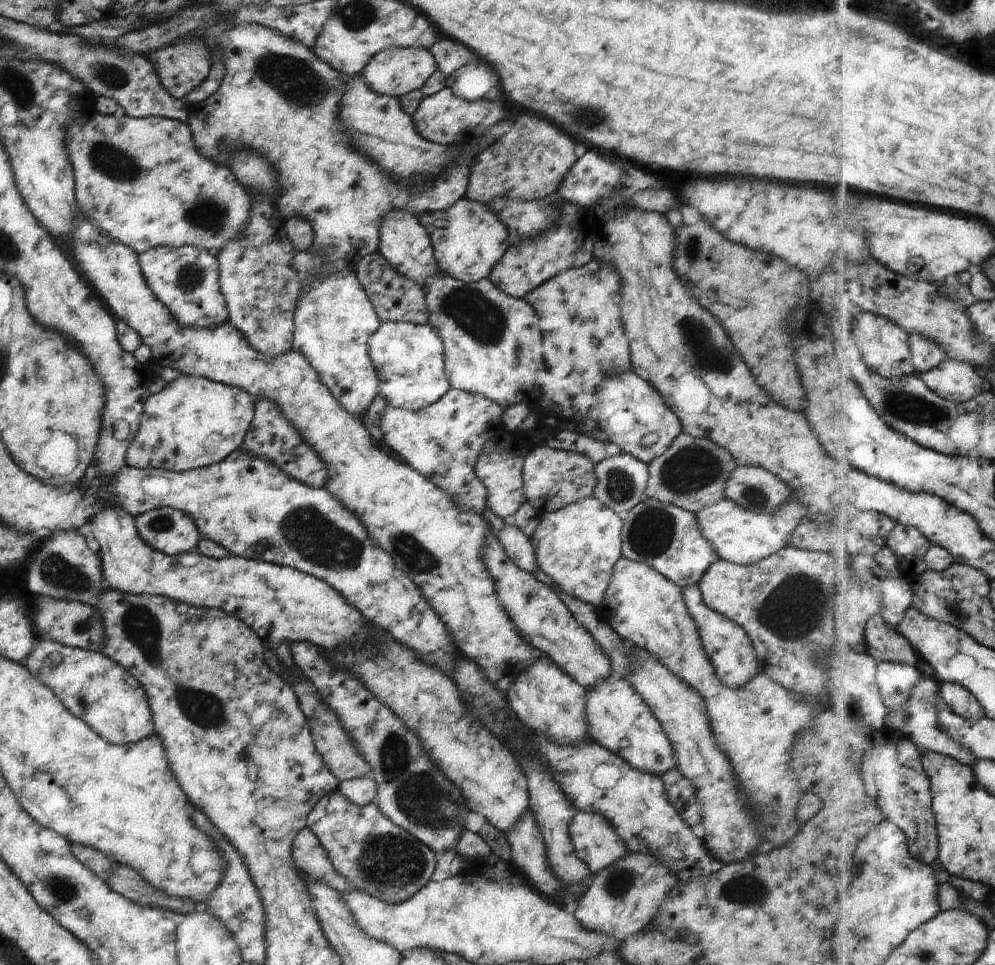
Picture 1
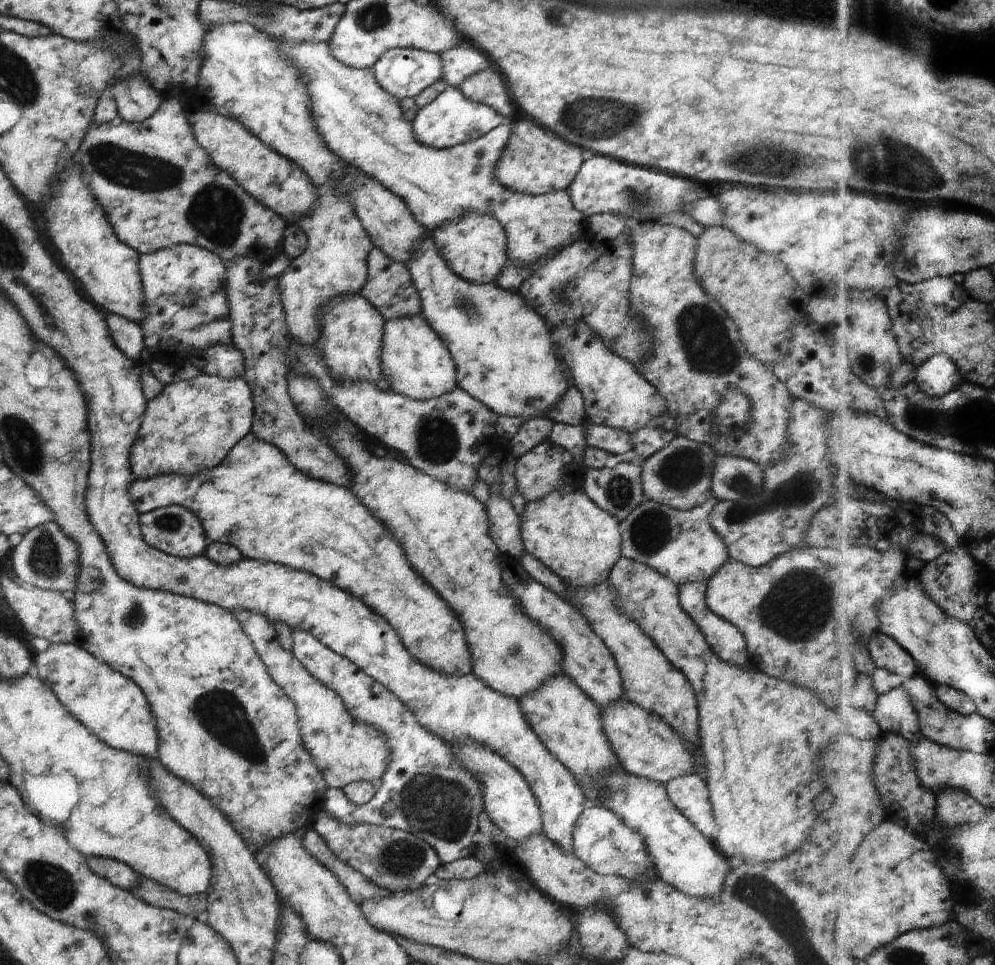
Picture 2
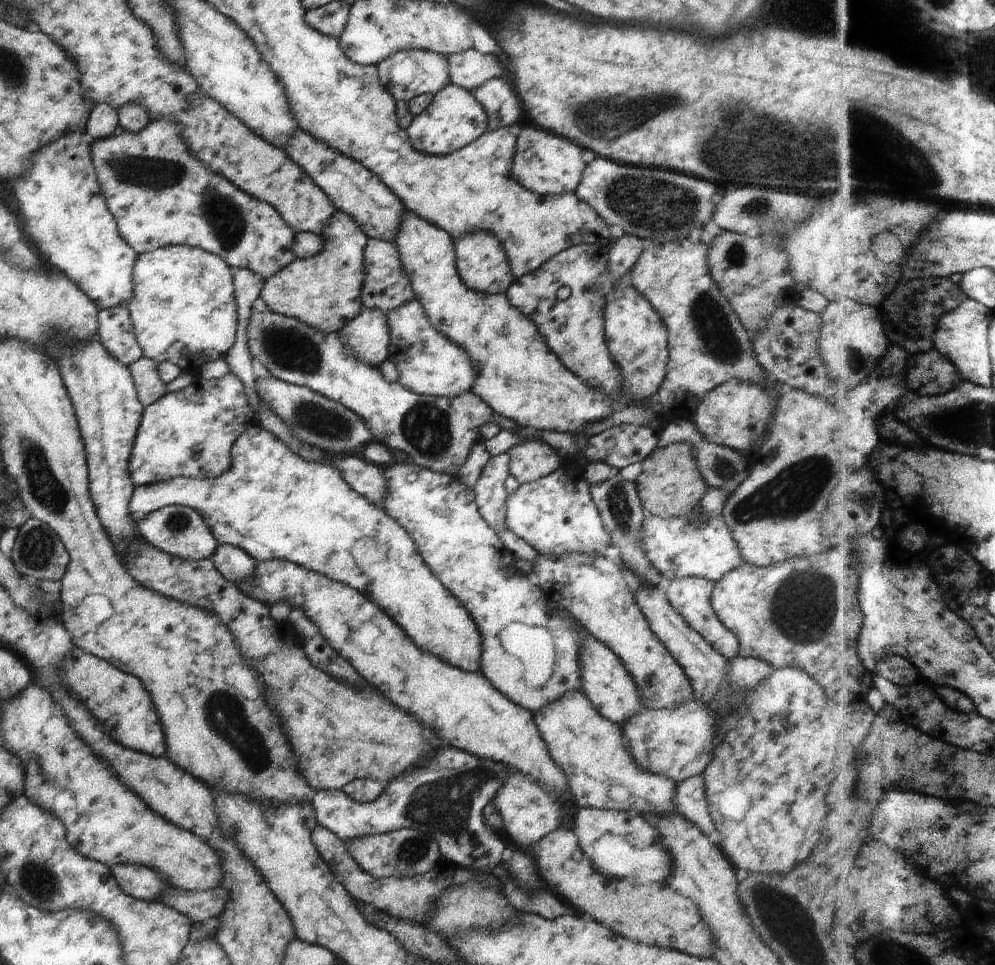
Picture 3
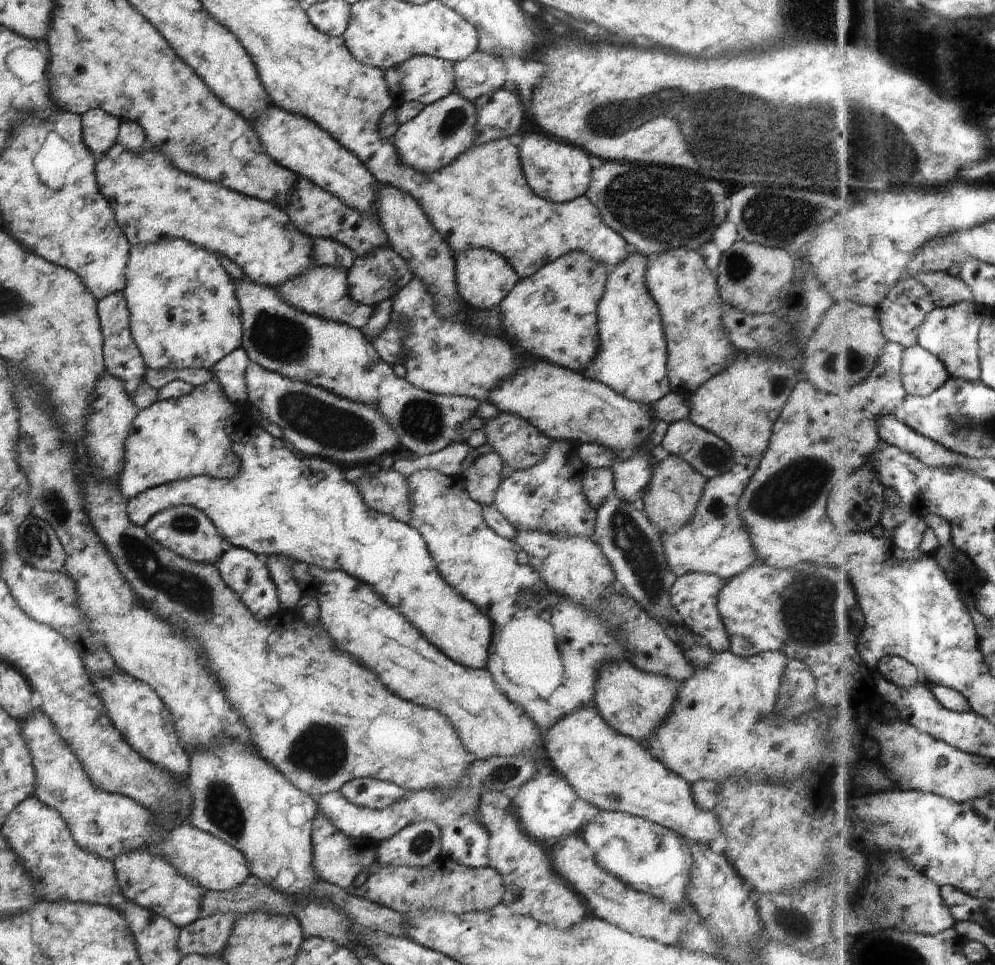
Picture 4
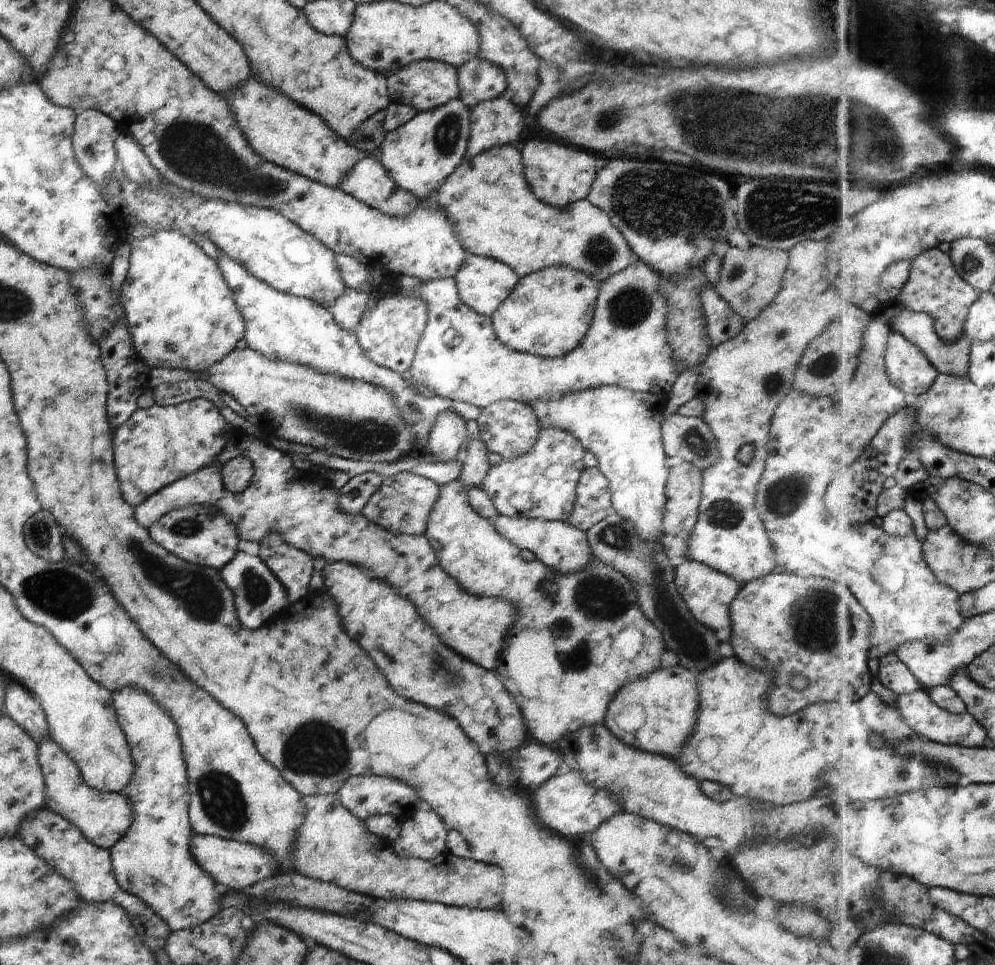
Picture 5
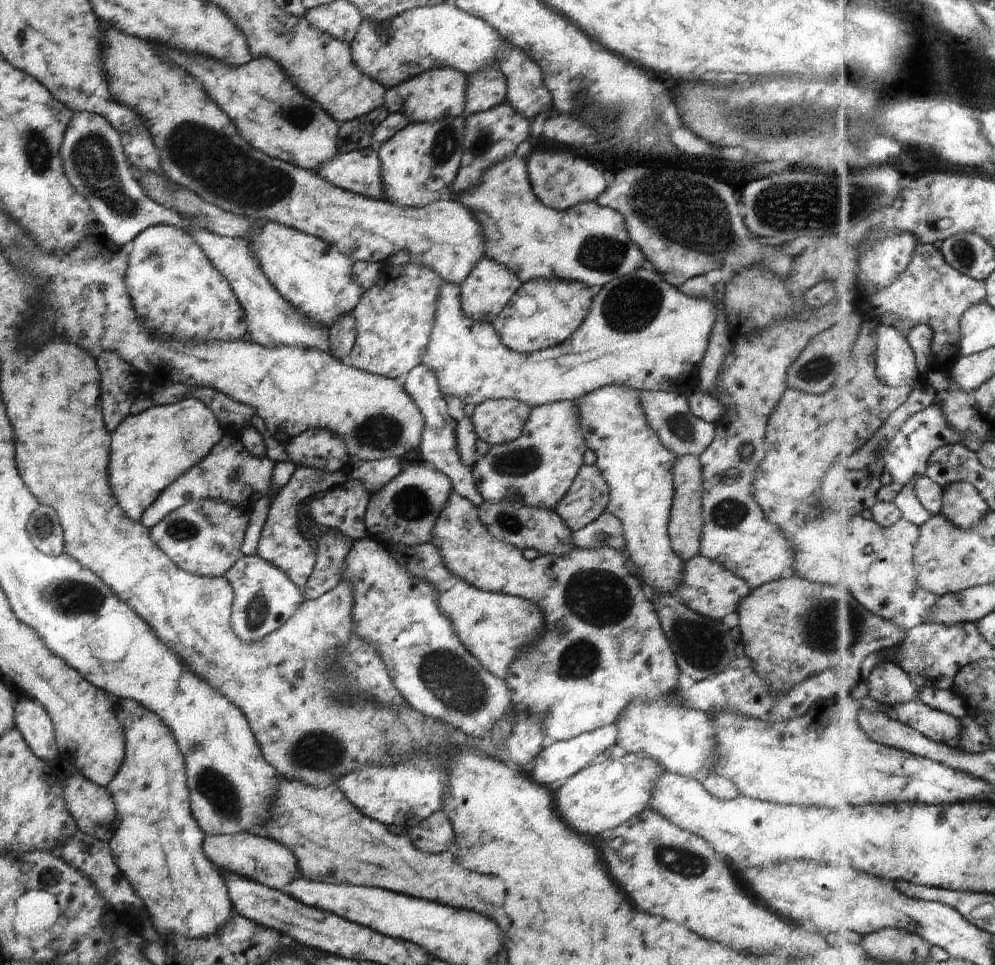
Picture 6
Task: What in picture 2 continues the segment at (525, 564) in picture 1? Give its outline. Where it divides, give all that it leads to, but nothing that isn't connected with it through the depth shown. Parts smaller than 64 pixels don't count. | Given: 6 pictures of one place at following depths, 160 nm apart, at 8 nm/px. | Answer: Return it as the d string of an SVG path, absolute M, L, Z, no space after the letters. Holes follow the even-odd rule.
M497 492L490 493L484 511L488 518L488 533L498 552L518 561L525 552L519 532L519 519L509 500Z

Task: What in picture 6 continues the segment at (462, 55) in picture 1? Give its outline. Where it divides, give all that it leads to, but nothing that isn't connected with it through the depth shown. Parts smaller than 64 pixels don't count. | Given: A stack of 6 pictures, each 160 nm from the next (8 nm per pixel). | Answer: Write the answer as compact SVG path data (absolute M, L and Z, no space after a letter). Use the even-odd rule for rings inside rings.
M485 67L466 76L465 114L478 113L504 102L506 80L495 67Z

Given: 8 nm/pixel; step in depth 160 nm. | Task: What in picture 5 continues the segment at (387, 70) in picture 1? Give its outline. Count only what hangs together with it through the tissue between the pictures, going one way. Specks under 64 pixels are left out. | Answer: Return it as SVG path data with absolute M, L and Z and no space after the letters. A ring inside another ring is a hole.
M436 60L417 61L389 73L385 77L390 102L412 106L417 112L434 109L458 98L456 67L444 62Z

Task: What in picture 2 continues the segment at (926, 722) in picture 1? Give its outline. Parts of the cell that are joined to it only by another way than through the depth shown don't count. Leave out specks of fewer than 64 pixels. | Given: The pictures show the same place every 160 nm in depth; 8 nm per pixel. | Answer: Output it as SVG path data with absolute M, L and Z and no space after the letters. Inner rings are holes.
M895 687L879 696L875 717L885 732L901 735L915 746L925 738L918 710L907 688Z

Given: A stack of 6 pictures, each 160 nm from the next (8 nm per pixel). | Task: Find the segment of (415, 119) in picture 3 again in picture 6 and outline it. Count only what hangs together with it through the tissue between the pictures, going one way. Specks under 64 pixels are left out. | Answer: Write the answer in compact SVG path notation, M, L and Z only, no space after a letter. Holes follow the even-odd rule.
M459 115L433 122L407 123L391 138L373 146L380 162L384 200L413 208L446 197L460 165L463 135L464 115Z

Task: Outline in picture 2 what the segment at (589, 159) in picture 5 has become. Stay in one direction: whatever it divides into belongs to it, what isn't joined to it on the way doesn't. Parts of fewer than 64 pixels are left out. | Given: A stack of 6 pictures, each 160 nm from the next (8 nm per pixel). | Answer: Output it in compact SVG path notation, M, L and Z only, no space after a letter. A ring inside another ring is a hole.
M531 120L511 121L507 145L499 153L492 175L509 190L526 195L542 195L566 190L581 166L582 148L565 141L549 129L533 124Z

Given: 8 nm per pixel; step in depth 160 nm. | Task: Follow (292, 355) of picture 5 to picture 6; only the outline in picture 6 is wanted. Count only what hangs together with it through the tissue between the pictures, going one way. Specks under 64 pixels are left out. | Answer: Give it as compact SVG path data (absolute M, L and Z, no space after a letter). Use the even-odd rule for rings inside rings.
M190 219L186 220L187 233L199 245L203 254L209 259L226 283L230 286L237 302L244 314L246 331L251 342L264 347L285 345L288 347L300 346L329 354L328 328L308 320L299 313L271 286L271 283L261 272L257 259L249 250L248 244L243 239L220 237L210 231L197 227Z

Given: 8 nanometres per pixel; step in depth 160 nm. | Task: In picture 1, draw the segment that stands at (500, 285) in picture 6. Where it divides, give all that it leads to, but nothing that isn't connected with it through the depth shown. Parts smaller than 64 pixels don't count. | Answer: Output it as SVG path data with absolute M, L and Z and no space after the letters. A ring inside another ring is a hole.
M463 198L445 210L425 211L417 217L427 231L437 270L464 283L486 279L509 245L505 226L491 212L488 204Z

